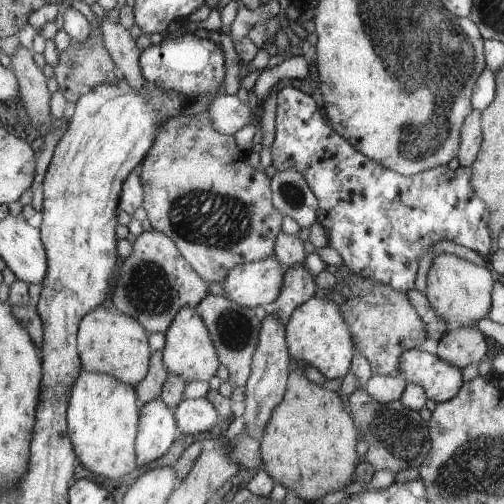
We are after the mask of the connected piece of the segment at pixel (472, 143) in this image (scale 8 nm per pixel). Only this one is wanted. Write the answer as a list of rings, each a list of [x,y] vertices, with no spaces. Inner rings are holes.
[[[472,110],[461,129],[461,140],[458,152],[458,162],[462,167],[472,167],[479,154],[483,133],[481,132],[481,112]]]

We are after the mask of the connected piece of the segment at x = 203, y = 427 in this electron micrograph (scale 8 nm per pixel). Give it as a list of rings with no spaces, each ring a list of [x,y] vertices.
[[[206,397],[181,401],[174,412],[184,434],[208,431],[220,420],[216,408]]]

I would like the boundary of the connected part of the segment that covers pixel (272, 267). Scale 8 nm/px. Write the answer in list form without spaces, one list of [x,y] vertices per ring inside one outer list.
[[[272,256],[262,261],[253,261],[236,266],[230,272],[225,282],[222,283],[224,296],[230,301],[235,301],[239,306],[256,309],[257,306],[269,308],[278,299],[280,295],[285,267],[282,262]]]

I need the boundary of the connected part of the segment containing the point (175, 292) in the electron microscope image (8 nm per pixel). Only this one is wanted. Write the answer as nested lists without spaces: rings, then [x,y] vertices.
[[[143,231],[134,242],[132,254],[122,260],[113,302],[117,312],[136,319],[149,333],[165,334],[183,308],[201,304],[209,294],[209,285],[193,270],[172,238],[161,231]]]

